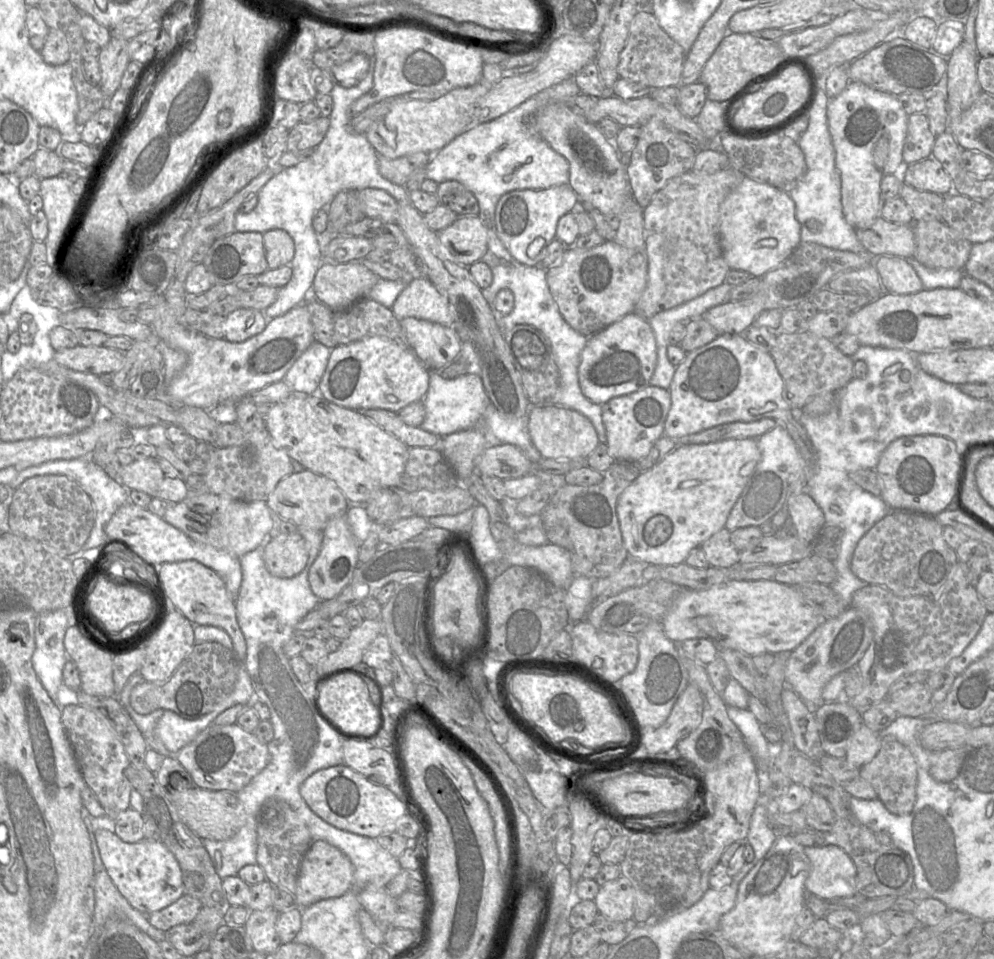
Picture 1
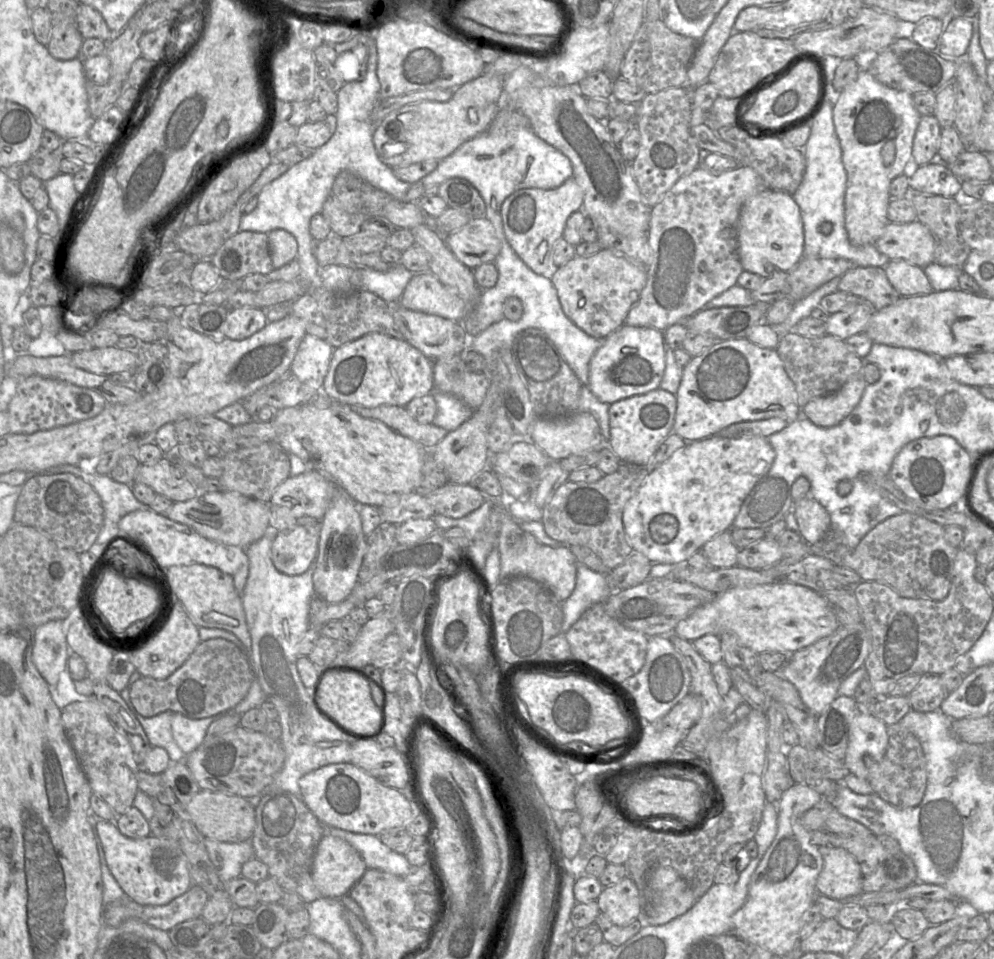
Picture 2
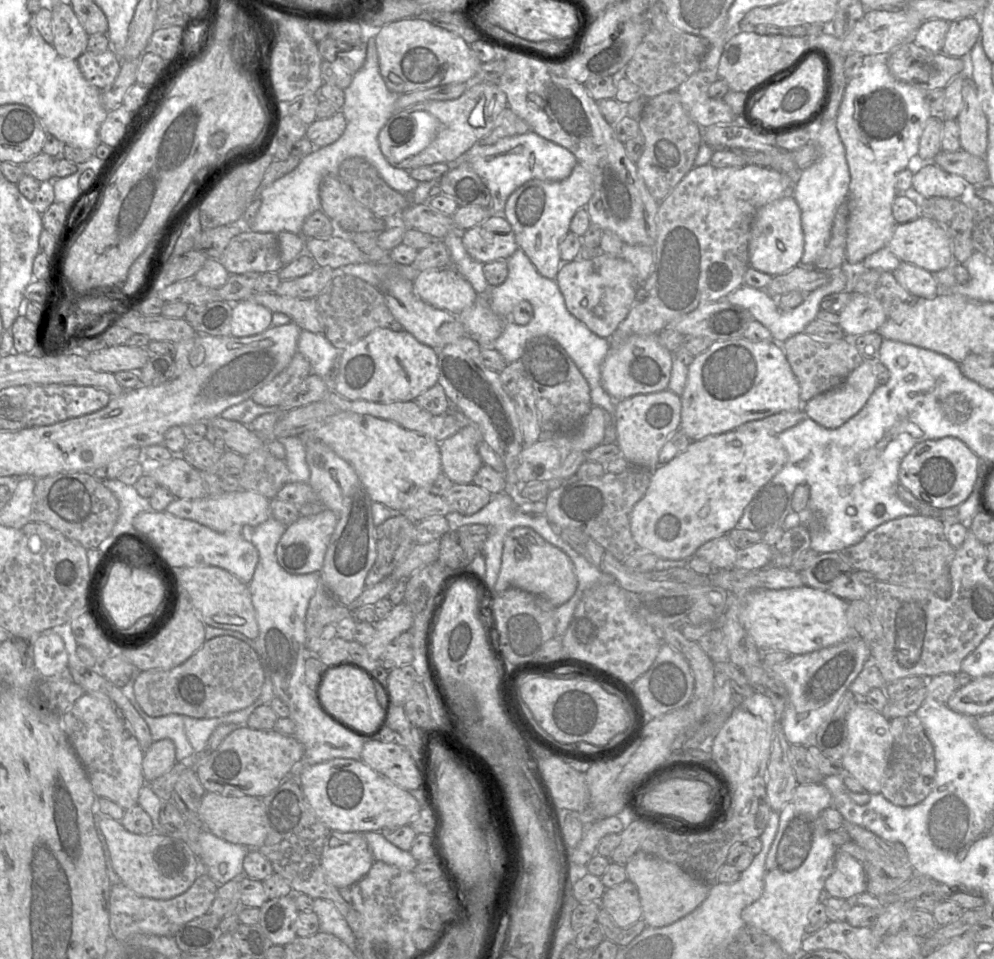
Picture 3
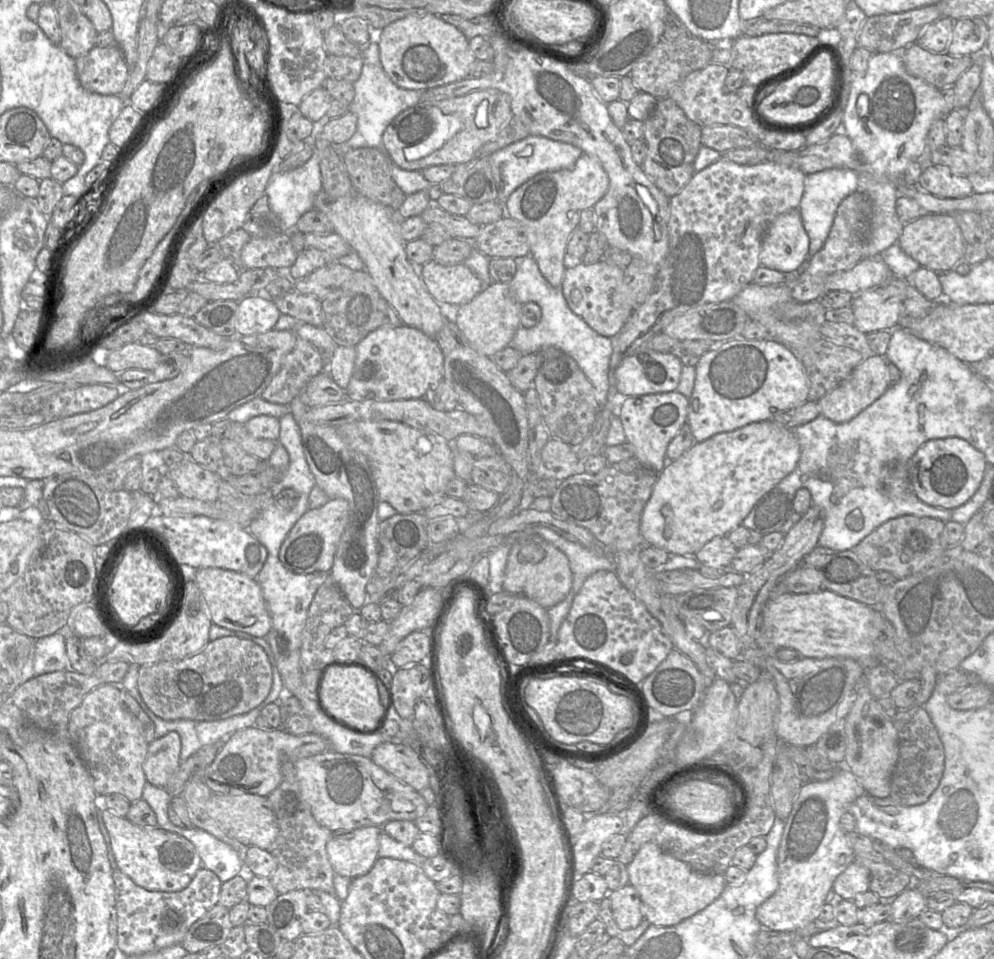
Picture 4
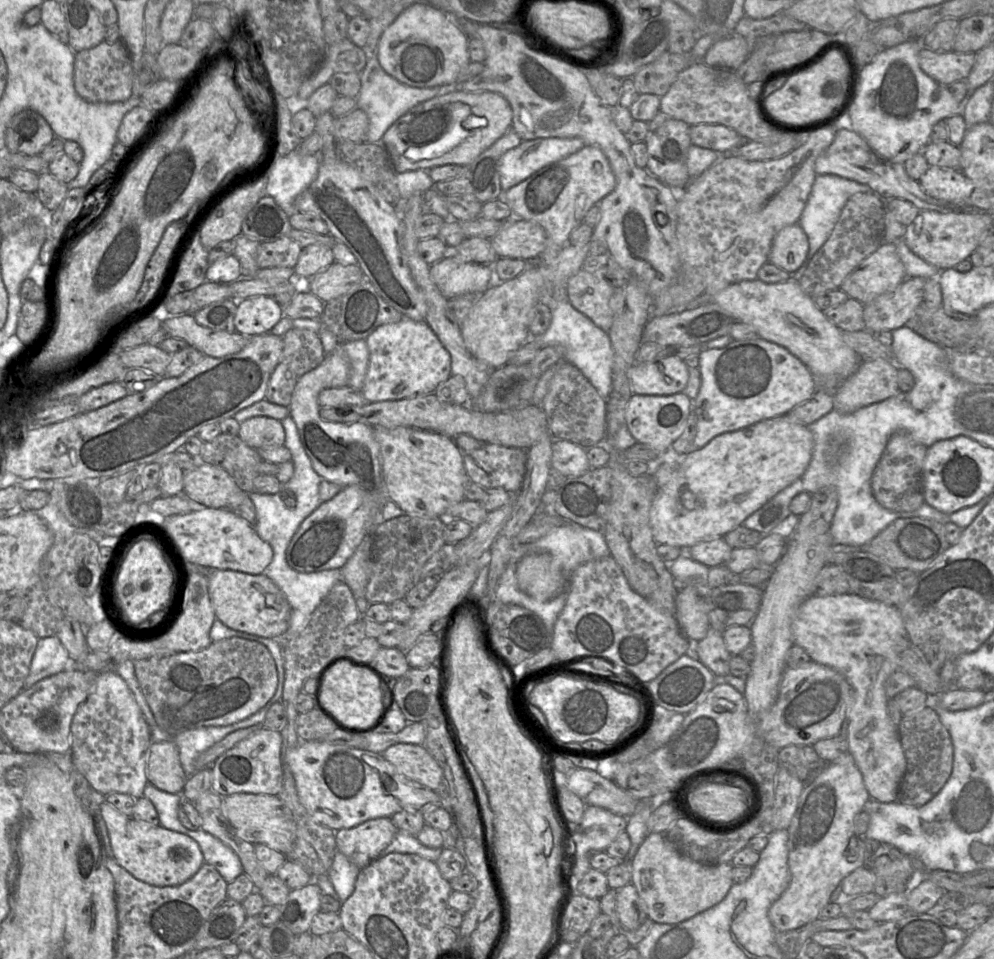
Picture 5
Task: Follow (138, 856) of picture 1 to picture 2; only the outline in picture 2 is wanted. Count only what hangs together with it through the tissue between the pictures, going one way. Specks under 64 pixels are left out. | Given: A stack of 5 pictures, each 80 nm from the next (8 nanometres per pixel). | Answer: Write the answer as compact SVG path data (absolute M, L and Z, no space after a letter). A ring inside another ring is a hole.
M111 821L99 822L97 833L109 870L124 893L138 904L165 905L191 887L188 860L174 841L150 835L138 839L129 838Z

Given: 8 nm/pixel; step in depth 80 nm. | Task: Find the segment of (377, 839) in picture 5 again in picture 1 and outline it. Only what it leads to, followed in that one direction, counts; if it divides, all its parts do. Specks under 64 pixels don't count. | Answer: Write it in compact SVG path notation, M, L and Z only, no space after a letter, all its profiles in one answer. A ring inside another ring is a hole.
M323 840L314 841L305 853L294 894L298 908L305 908L320 900L340 897L354 887L354 867L338 848Z

